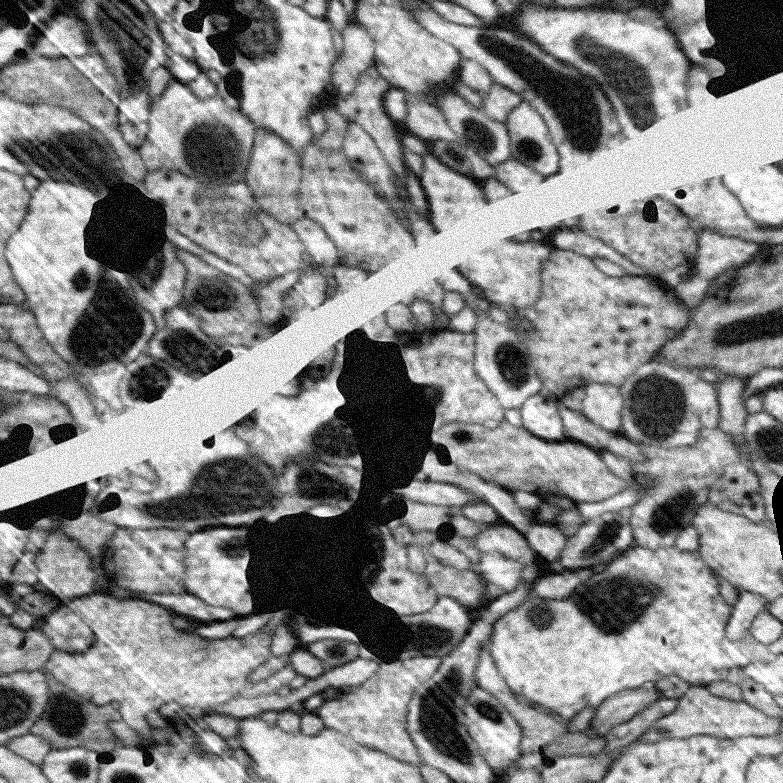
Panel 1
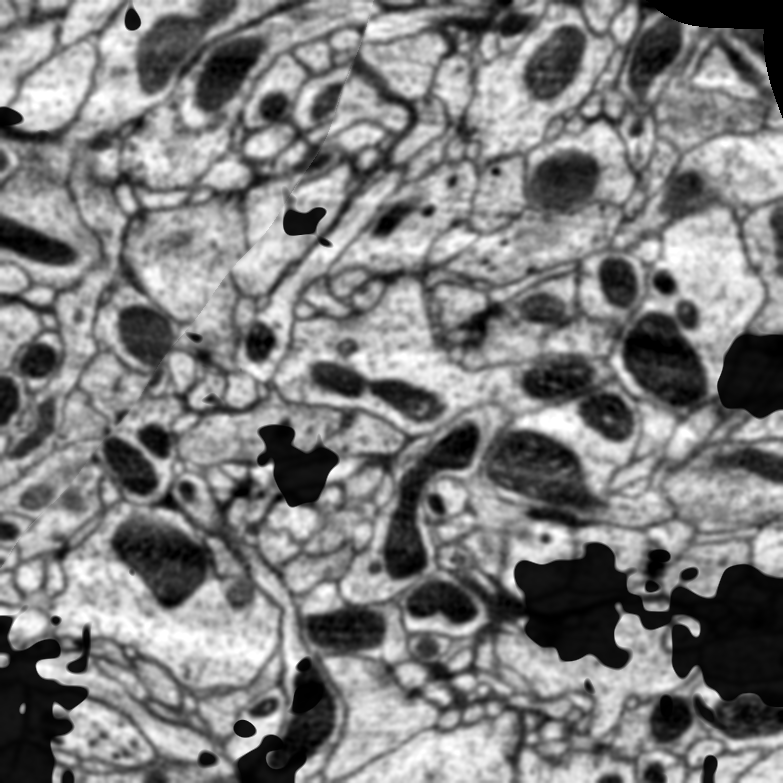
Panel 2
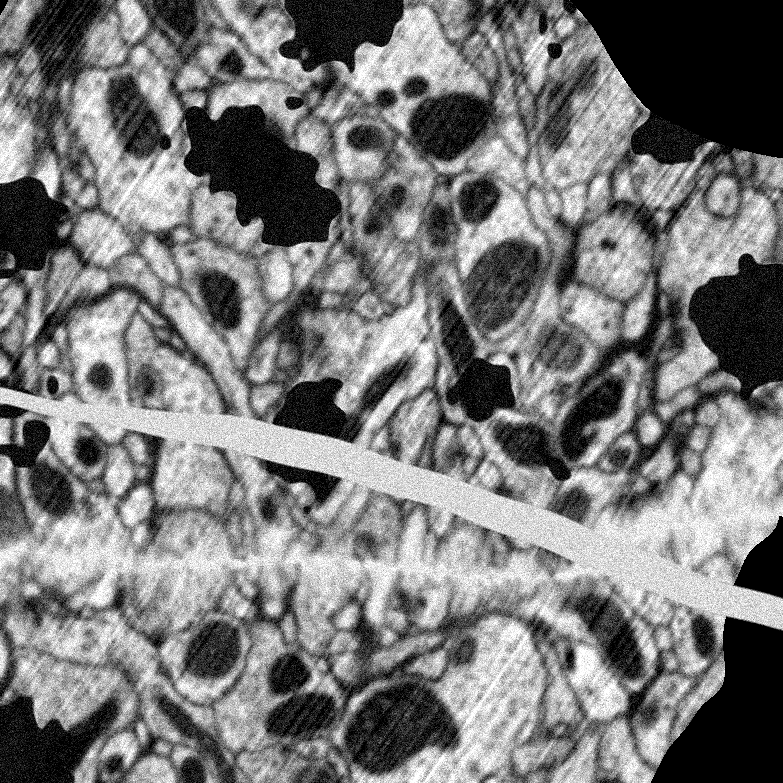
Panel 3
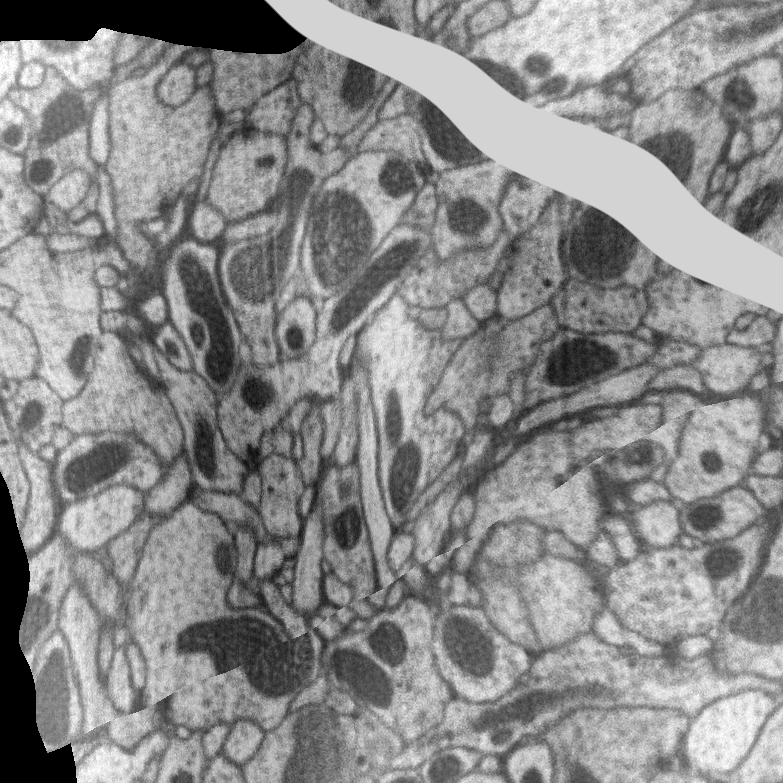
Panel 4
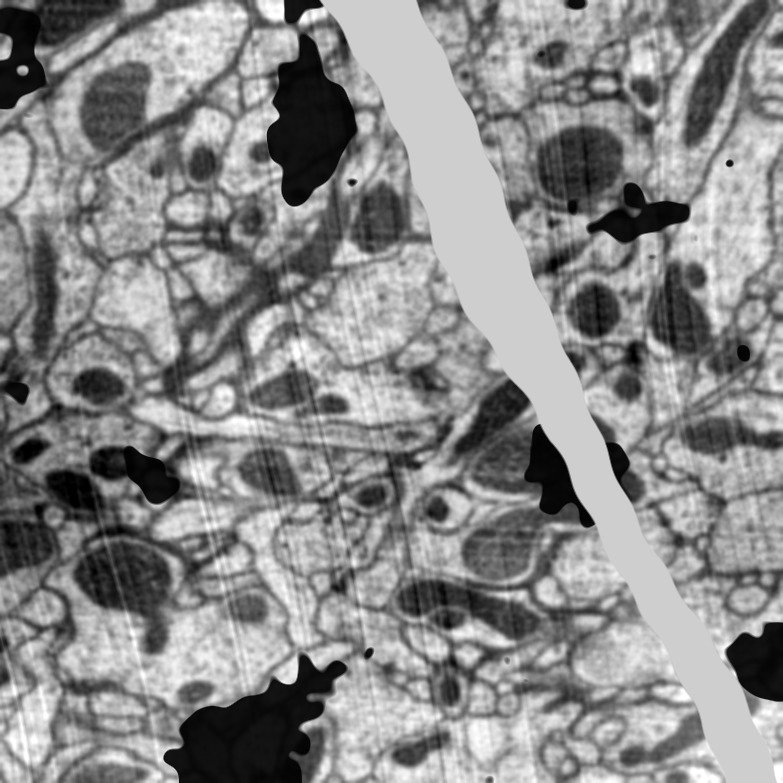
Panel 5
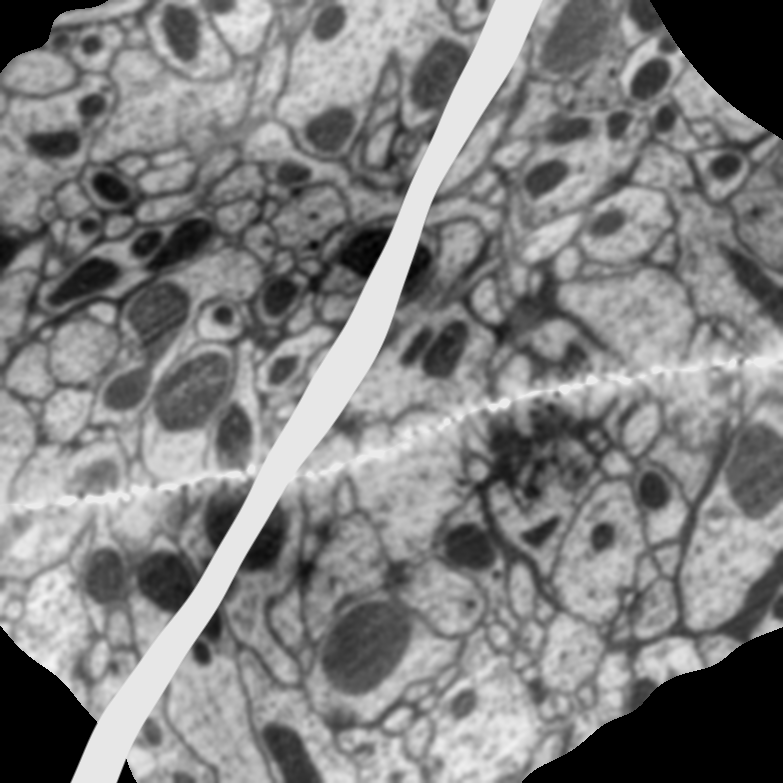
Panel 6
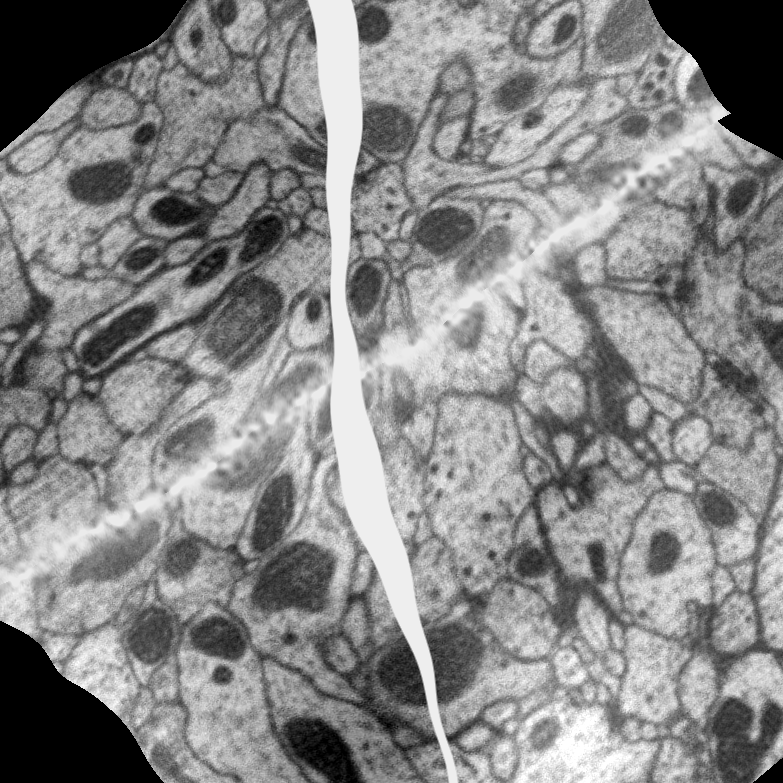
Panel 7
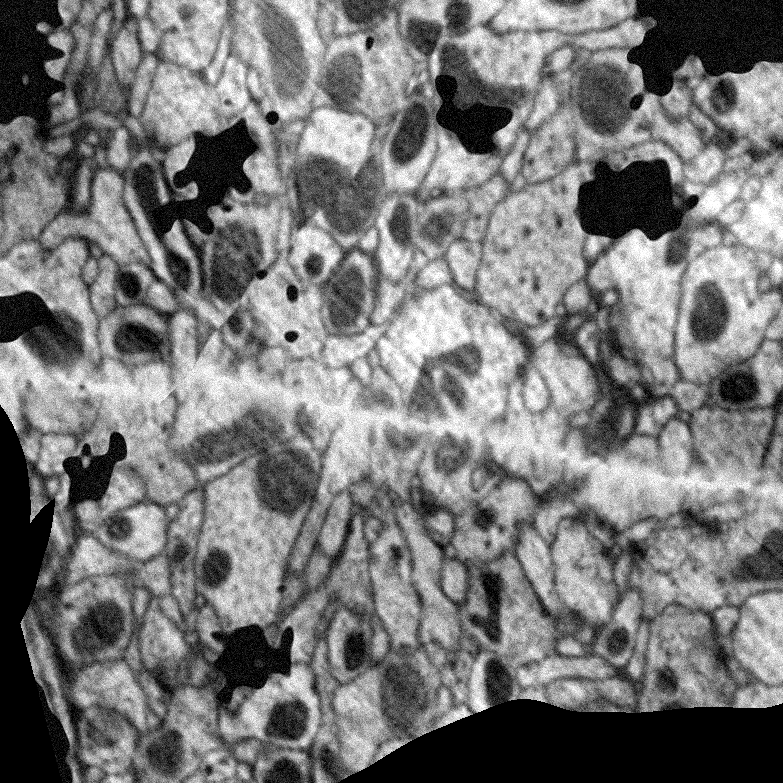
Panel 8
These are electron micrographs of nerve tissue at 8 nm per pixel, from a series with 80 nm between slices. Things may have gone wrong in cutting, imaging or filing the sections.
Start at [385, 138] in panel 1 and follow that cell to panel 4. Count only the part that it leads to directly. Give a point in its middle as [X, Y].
[685, 378]

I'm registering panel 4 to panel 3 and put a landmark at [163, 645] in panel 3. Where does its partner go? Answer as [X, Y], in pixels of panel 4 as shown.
[521, 658]

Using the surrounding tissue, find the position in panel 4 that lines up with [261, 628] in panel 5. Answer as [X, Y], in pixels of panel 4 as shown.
[206, 538]

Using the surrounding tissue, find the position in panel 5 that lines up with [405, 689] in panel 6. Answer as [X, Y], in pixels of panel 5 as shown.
[578, 105]

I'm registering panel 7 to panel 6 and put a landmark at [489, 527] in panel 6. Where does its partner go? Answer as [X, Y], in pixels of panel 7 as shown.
[549, 535]

